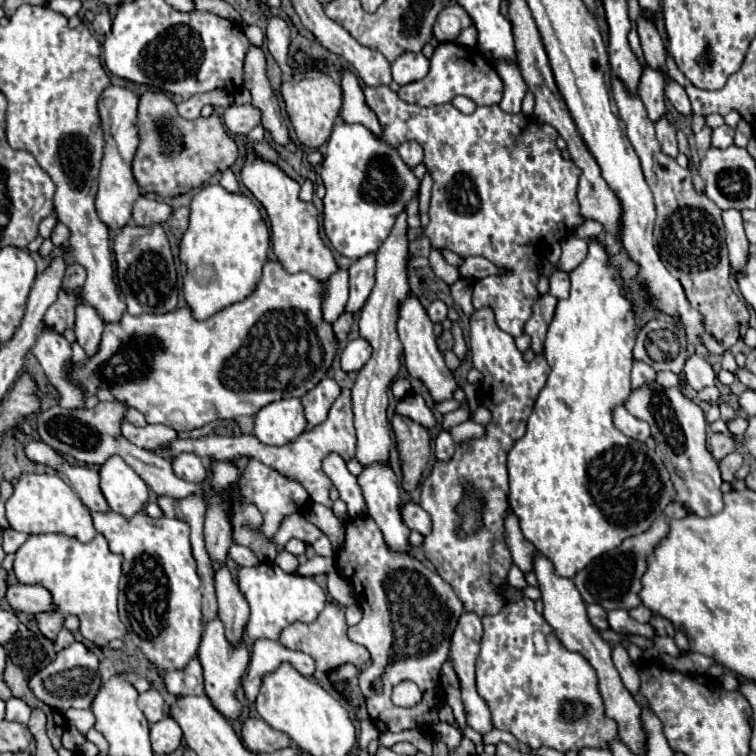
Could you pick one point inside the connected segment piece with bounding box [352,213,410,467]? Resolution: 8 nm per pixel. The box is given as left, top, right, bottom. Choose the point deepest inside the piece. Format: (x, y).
(378, 319)

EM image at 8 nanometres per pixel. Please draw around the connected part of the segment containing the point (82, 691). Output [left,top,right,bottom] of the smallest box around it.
[28,643,102,711]

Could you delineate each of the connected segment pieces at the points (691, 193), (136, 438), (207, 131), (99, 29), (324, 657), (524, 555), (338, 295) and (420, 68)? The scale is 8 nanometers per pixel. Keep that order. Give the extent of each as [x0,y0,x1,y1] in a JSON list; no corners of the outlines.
[[612,77,748,355],[122,421,178,451],[132,89,238,197],[91,11,112,37],[280,603,370,681],[504,507,536,573],[324,269,348,323],[392,53,430,85]]

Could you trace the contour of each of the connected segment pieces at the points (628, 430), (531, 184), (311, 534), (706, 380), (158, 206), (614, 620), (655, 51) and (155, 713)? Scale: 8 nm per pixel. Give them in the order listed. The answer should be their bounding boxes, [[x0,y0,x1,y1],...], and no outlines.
[[612,405,650,441],[364,87,582,337],[272,513,322,551],[684,355,714,391],[132,197,172,225],[608,609,656,639],[636,17,666,73],[138,689,166,723]]

